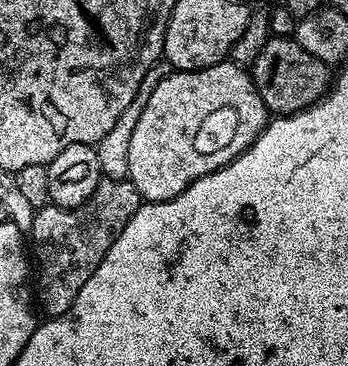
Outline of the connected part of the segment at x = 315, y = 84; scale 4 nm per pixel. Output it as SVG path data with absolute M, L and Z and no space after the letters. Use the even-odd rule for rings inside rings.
M269 37L250 67L252 83L263 104L276 116L287 116L304 110L325 96L331 87L332 72L324 61L310 55L293 37Z

